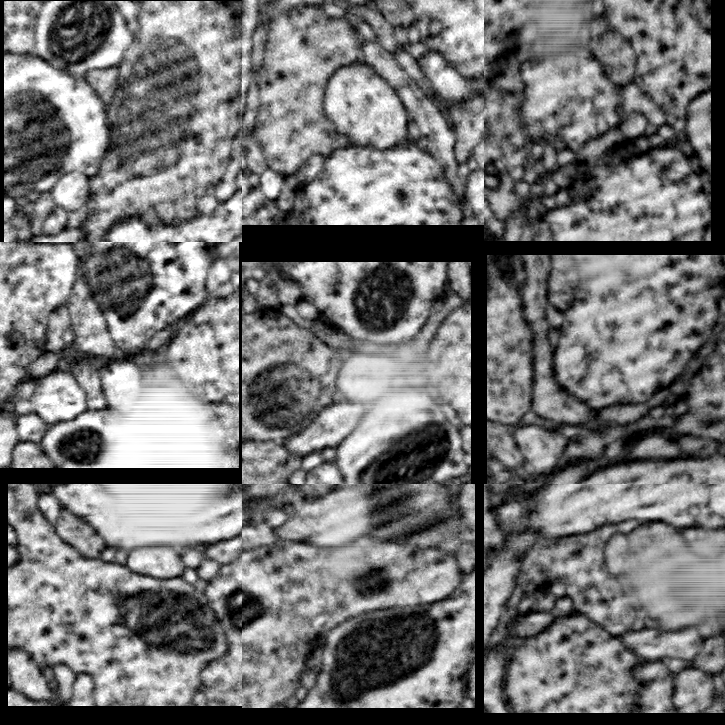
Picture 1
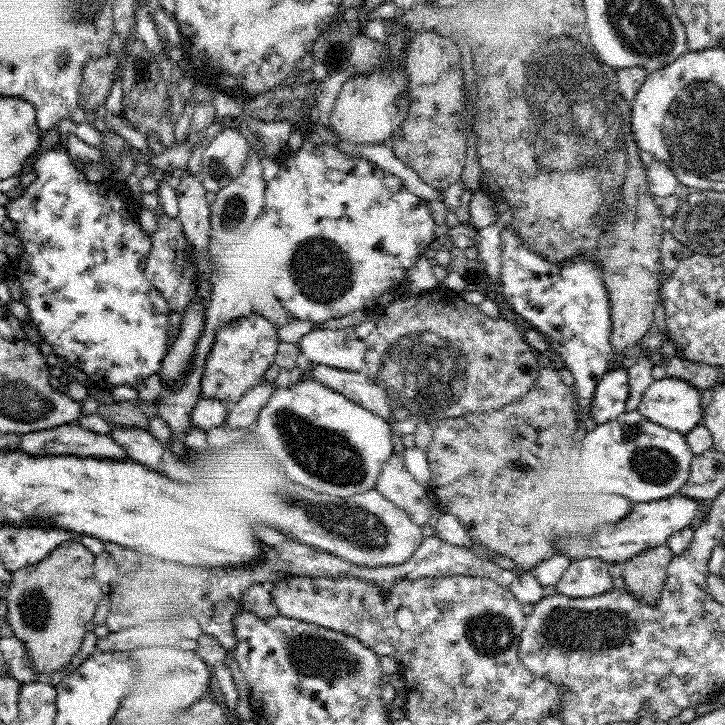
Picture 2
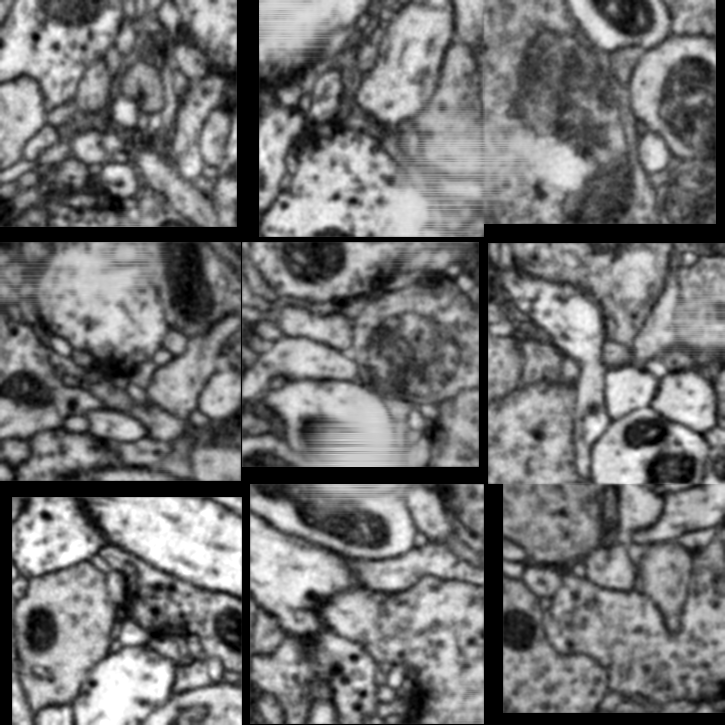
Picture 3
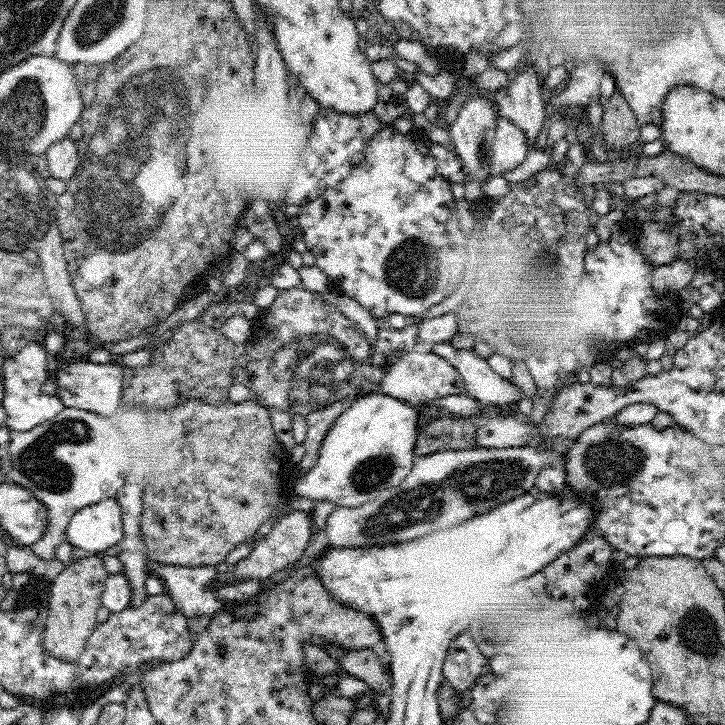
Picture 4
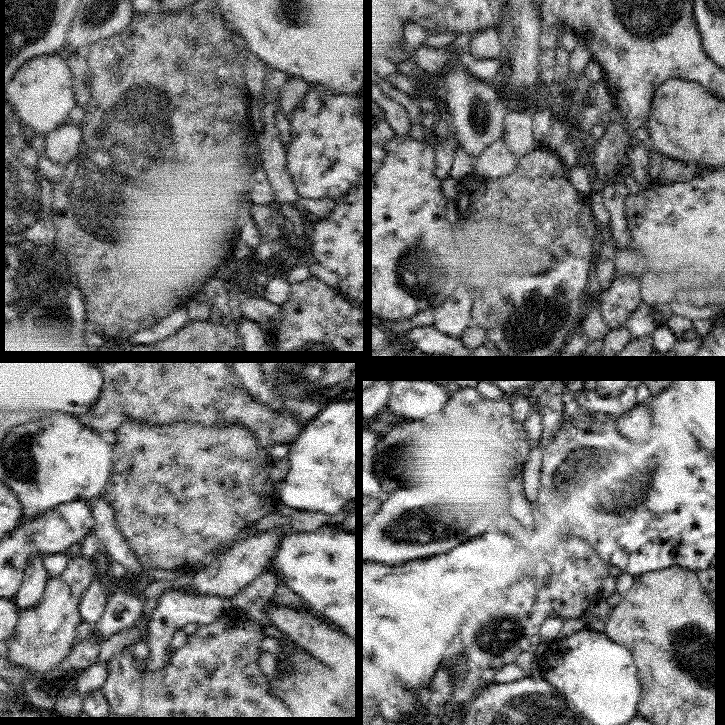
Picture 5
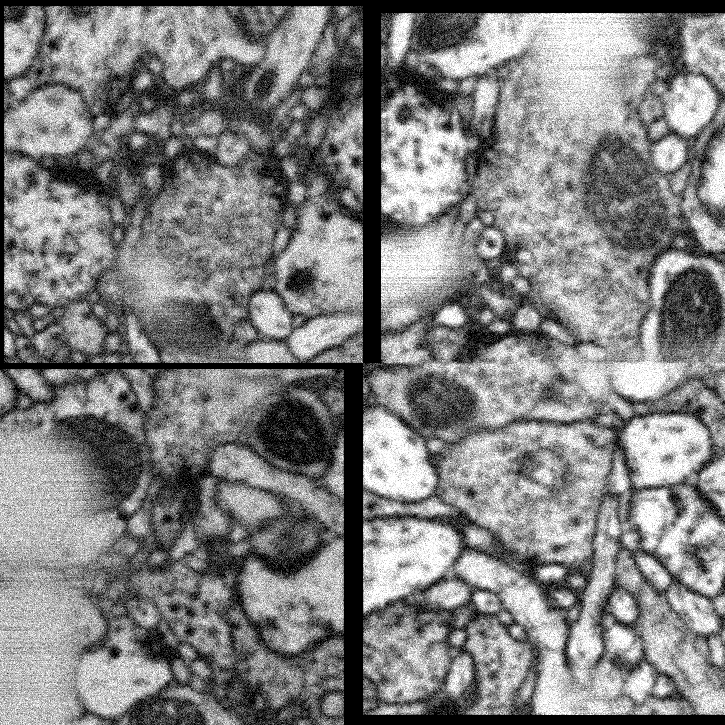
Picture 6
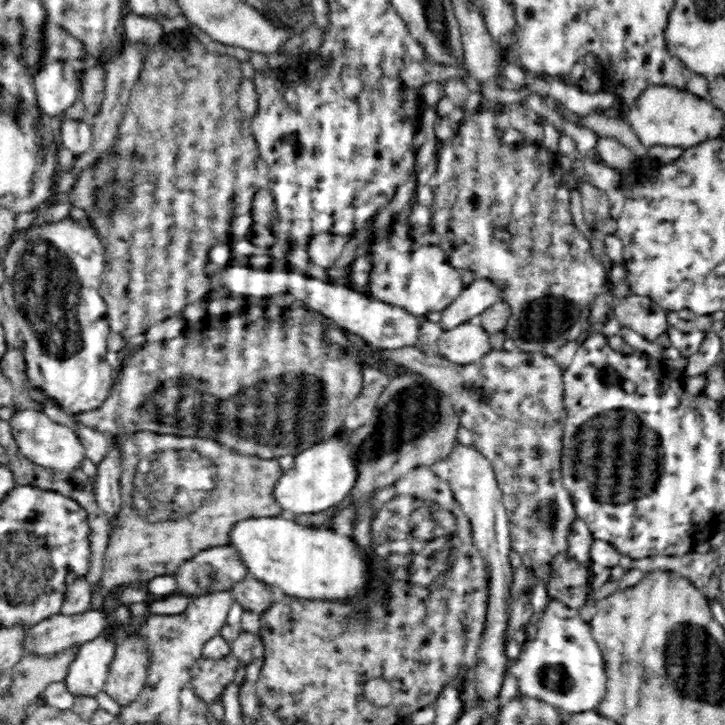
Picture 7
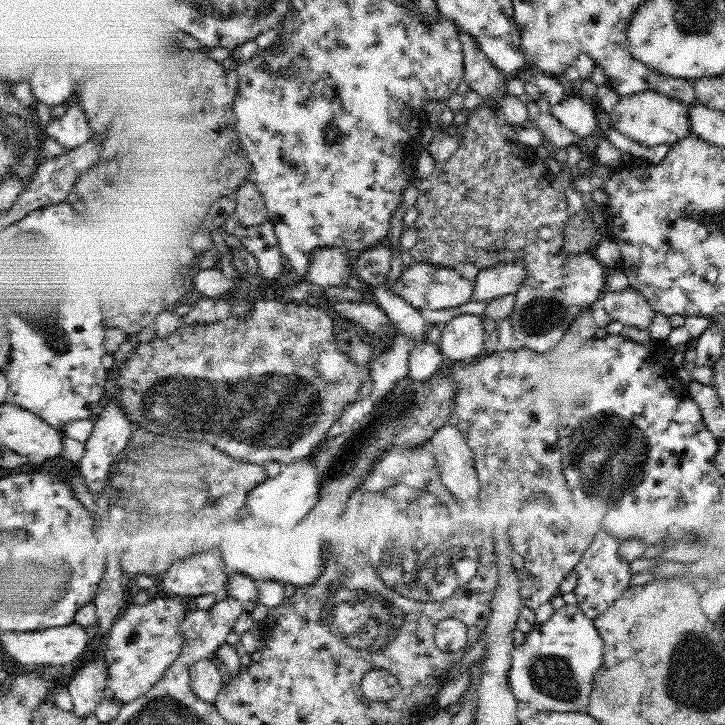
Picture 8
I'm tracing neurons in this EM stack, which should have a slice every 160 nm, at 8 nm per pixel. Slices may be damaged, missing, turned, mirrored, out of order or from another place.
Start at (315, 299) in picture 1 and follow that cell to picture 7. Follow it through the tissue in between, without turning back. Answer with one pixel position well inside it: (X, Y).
(418, 278)

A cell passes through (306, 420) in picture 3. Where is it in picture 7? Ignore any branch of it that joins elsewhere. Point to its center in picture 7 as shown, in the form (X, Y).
(322, 476)

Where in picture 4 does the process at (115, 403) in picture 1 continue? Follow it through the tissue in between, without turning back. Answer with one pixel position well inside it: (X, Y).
(99, 388)

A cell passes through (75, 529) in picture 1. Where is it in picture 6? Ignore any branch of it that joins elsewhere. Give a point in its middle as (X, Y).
(674, 652)

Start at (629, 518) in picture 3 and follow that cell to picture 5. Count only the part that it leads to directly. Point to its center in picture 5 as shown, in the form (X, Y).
(68, 525)

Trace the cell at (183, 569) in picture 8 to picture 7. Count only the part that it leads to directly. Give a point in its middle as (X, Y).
(218, 569)

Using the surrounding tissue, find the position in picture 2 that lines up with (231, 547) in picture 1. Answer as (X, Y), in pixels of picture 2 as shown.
(501, 566)

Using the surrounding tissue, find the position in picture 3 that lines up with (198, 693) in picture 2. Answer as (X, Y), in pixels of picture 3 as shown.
(210, 706)

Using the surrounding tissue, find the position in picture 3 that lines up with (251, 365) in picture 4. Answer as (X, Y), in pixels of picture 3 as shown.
(468, 349)

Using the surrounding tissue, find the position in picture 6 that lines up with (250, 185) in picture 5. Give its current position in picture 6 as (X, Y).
(488, 201)

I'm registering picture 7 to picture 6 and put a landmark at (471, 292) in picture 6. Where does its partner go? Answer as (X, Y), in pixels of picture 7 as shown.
(271, 280)

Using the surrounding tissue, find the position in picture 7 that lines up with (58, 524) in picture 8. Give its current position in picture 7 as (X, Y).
(67, 522)

